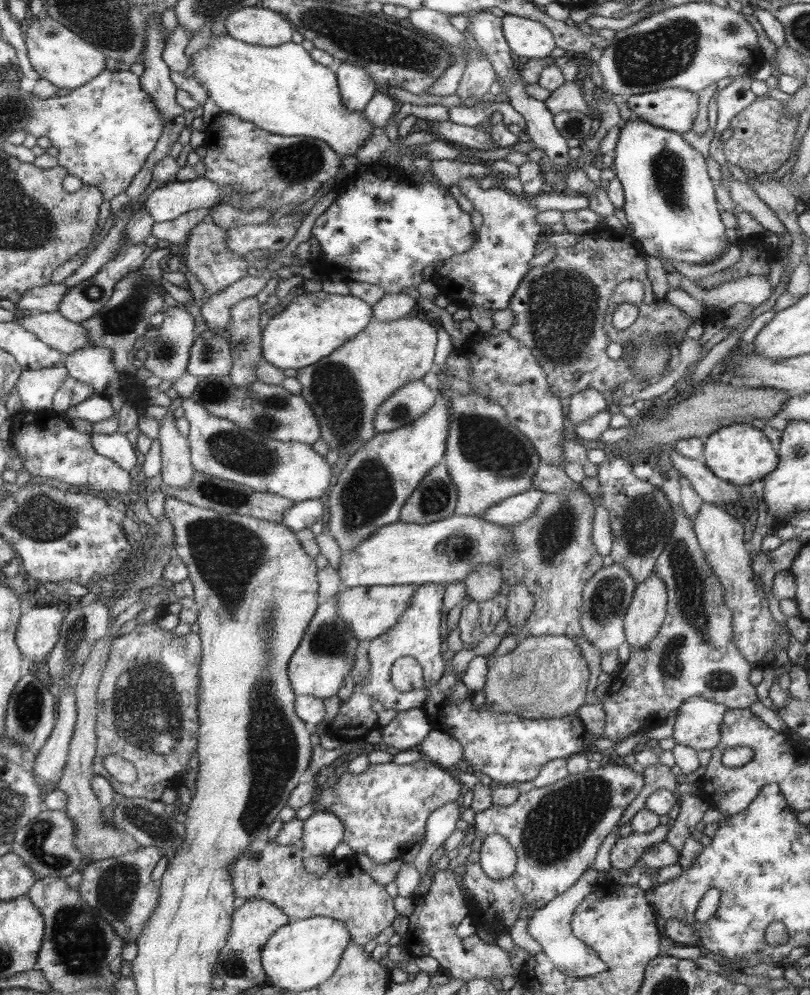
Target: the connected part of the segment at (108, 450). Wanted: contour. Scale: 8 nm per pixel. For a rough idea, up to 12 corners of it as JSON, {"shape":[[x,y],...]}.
{"shape":[[94,433],[98,454],[129,473],[138,462],[126,435]]}

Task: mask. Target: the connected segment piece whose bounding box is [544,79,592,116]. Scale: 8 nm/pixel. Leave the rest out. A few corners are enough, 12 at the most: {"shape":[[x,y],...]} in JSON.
{"shape":[[581,80],[565,82],[544,100],[550,113],[577,110],[591,116]]}

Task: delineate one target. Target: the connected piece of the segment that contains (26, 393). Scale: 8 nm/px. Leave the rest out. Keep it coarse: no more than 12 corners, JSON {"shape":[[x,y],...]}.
{"shape":[[64,364],[24,370],[17,385],[23,411],[53,409],[66,383]]}

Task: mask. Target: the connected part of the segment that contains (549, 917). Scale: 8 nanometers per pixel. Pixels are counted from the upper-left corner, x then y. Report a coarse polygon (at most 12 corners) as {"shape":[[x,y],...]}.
{"shape":[[586,870],[575,886],[529,918],[528,934],[567,976],[605,972],[572,934],[575,909],[605,880]]}

